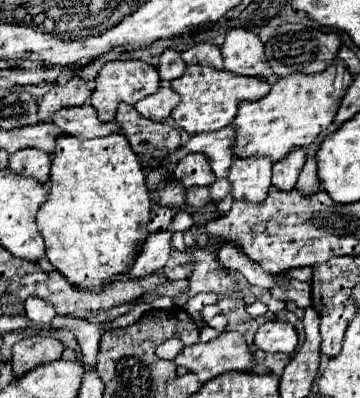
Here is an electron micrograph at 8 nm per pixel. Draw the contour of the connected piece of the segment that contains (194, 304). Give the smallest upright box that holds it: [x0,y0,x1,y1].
[184,294,218,316]

